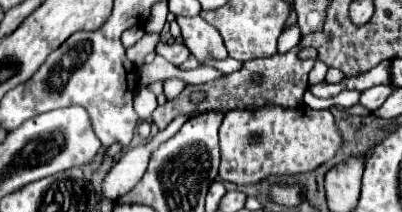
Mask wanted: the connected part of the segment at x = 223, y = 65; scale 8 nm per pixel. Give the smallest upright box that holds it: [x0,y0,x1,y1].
[202,57,242,73]

